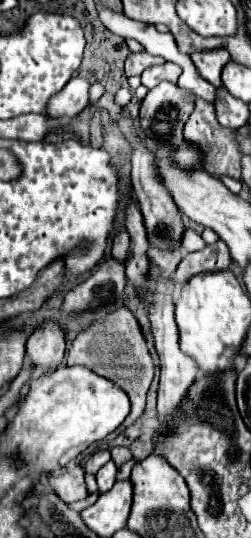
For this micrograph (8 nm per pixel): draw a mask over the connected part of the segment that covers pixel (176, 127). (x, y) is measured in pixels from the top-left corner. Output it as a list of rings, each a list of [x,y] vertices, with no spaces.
[[[162,82],[156,88],[152,88],[146,98],[142,100],[140,106],[140,130],[144,136],[150,136],[150,140],[154,140],[154,144],[162,150],[162,152],[176,152],[184,140],[182,140],[182,128],[188,120],[188,116],[194,110],[194,94],[178,88],[176,84],[168,84]]]

